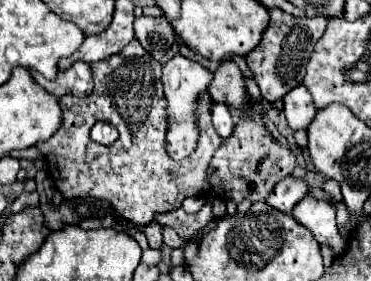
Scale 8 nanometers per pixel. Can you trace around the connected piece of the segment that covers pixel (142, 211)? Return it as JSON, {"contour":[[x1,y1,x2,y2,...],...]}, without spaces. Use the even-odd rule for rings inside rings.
{"contour":[[131,40,131,44,127,44,127,48,123,48,123,52,119,52,107,60,99,60,99,62,91,64,91,70,93,70,93,82,95,82,93,94,83,96,83,98,63,96,61,98,63,124,61,124,59,132,51,140,37,144,37,148,47,158,49,174,51,174,57,190,61,192,63,200,103,198,103,200,111,202,111,206,115,208,115,212,119,212,119,216,143,226,143,224,153,222,157,214,165,214,165,212,173,212,173,210,181,208,181,202,189,196,211,194,211,186,207,182,207,168,209,168,211,156,223,142,211,124,211,98,203,96,203,100,199,100,199,130,201,130,199,148,187,160,175,162,165,152,165,126,167,126,165,124,165,120,167,120,165,106,167,106,167,100,163,100,161,64,157,60,151,60,151,56,147,56,147,50,137,40],[97,120,107,120,119,130,119,138,113,144,103,146,103,144,97,144,91,140,89,130,91,130,93,122,97,122]]}

